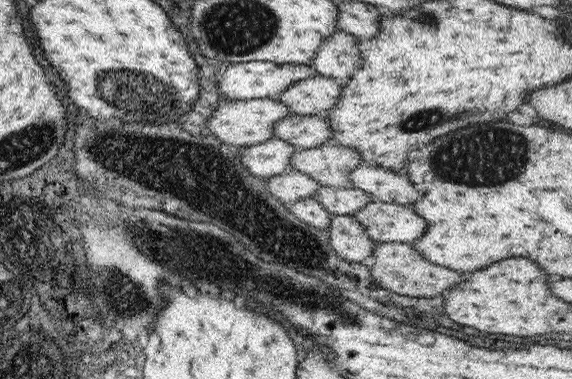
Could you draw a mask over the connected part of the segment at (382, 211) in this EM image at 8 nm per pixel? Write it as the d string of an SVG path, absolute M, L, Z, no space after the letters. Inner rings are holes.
M371 202L364 205L359 211L352 213L353 217L363 226L365 233L379 244L401 243L411 245L413 241L417 241L423 231L427 229L425 219L417 217L415 211L411 211L411 207L407 205L397 205L394 203Z

